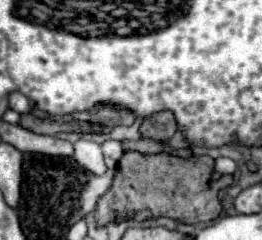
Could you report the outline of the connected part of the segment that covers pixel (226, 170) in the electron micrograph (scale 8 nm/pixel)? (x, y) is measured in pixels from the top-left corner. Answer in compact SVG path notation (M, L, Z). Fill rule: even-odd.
M218 158L214 168L216 168L216 170L214 170L212 178L216 180L216 178L220 178L222 174L234 174L234 172L238 170L238 164L236 164L232 158Z

